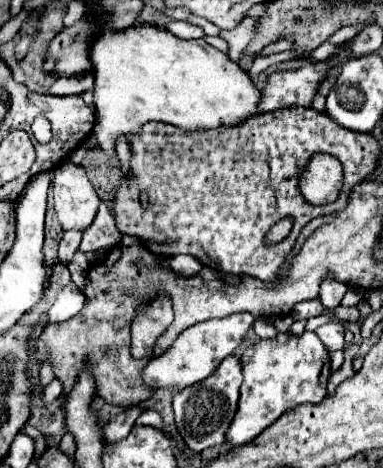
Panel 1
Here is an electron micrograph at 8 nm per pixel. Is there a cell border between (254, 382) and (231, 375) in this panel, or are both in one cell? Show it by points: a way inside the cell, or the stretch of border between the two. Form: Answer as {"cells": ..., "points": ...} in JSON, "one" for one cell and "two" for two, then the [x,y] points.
{"cells":"two","points":[[226,441],[225,435],[228,426],[237,412],[240,390],[244,381],[243,362],[240,360],[240,355]]}

